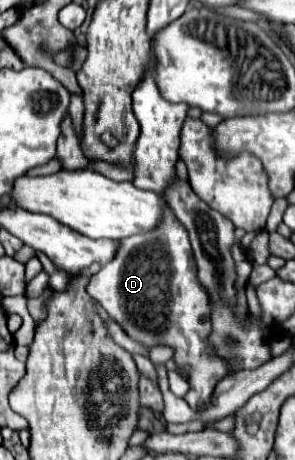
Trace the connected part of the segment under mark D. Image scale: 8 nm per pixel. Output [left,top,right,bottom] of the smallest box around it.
[87,204,229,410]

